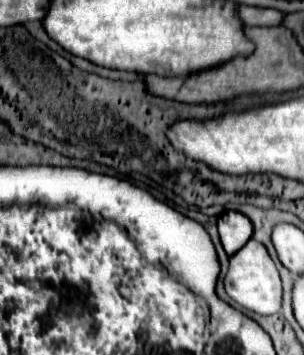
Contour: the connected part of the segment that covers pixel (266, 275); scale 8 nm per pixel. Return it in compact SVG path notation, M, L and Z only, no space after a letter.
M248 240L230 258L228 274L224 278L224 288L226 288L226 294L246 310L252 310L256 314L276 314L276 312L280 312L280 306L282 306L280 276L278 276L278 270L274 266L268 250L256 240Z

